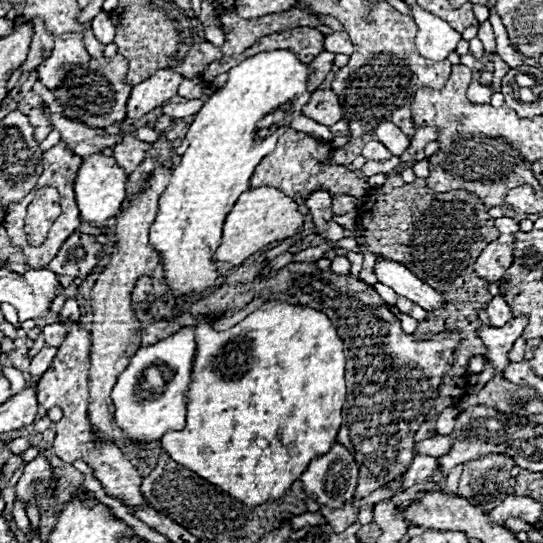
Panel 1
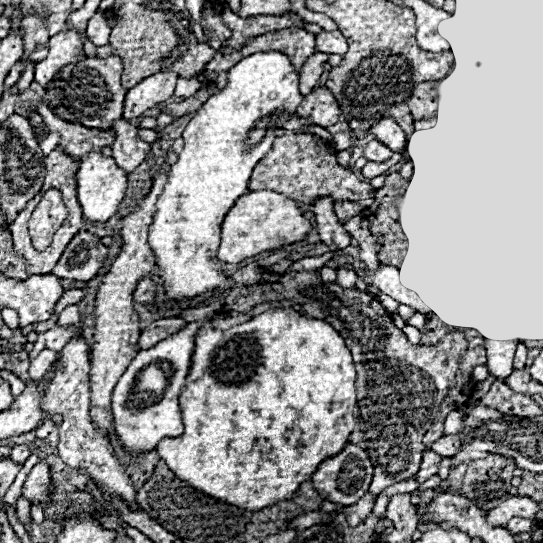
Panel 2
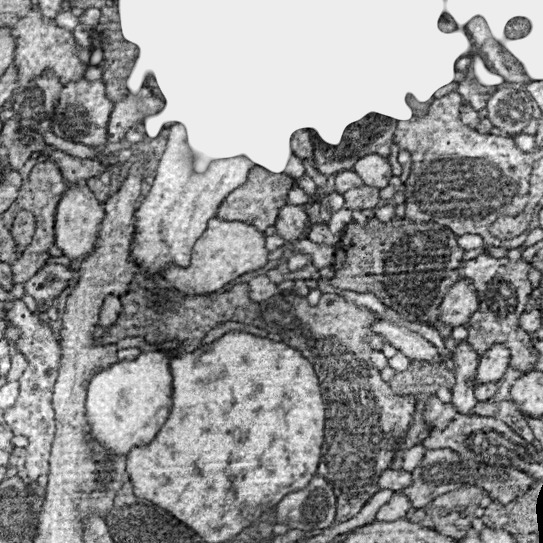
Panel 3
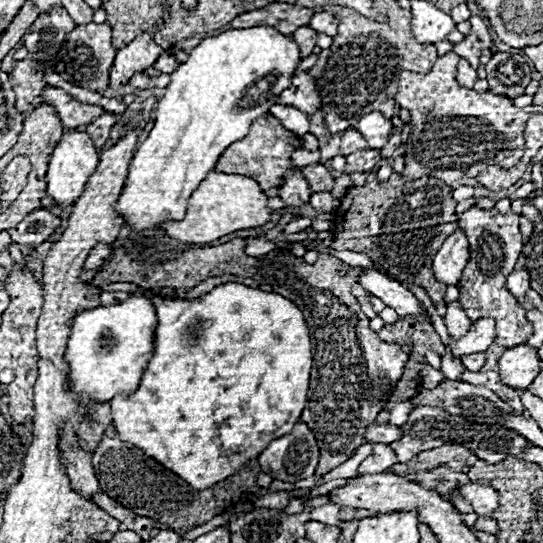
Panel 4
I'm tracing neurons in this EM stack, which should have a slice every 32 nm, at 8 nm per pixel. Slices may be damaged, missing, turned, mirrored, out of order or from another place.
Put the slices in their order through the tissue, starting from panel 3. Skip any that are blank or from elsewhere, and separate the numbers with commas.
3, 4, 1, 2

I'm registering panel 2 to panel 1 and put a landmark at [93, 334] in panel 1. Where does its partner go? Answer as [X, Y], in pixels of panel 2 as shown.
[93, 337]

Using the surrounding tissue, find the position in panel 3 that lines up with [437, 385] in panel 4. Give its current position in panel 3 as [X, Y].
[449, 424]

